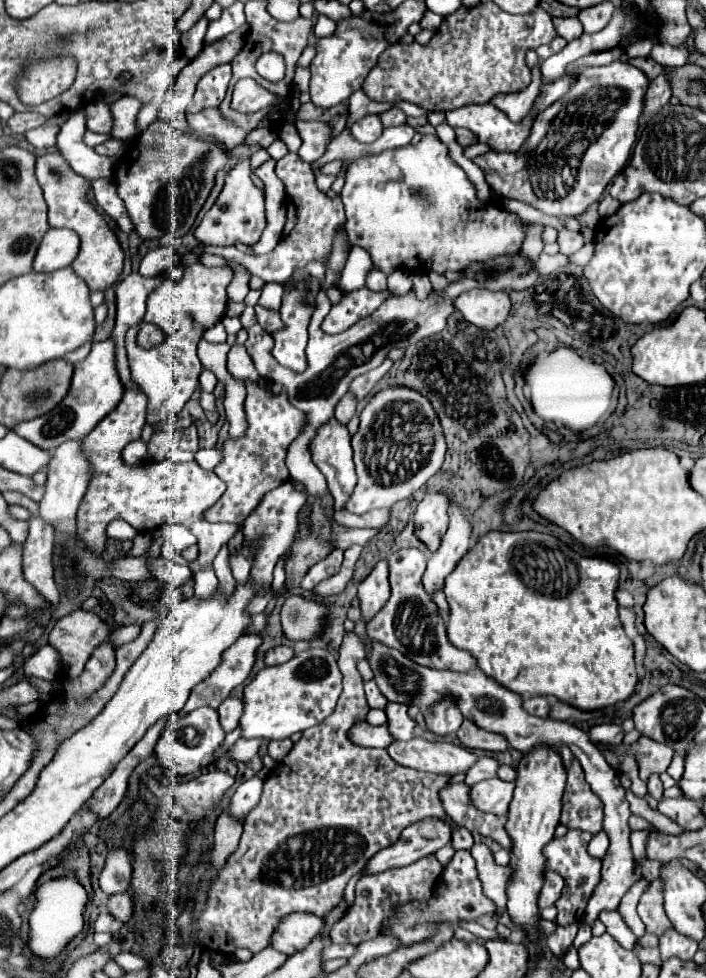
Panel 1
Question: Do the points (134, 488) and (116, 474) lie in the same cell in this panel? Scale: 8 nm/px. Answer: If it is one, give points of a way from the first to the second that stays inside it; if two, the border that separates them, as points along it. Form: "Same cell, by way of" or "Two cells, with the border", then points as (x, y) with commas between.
Same cell, by way of (136, 487)

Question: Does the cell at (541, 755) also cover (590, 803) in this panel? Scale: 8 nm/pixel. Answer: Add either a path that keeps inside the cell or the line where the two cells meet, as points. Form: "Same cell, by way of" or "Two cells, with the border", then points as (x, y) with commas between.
Two cells, with the border (560, 823), (563, 808), (563, 795), (567, 784), (567, 772), (566, 768), (564, 768), (564, 764)

